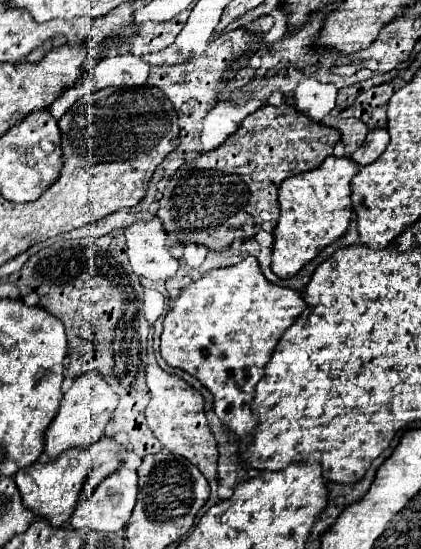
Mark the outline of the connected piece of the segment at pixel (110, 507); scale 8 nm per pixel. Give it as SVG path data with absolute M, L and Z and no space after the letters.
M120 465L112 475L108 475L100 485L92 489L92 495L86 501L76 505L74 515L70 517L70 527L72 529L88 527L94 531L118 533L128 525L128 519L136 505L136 497L138 497L138 473L128 469L126 465Z

